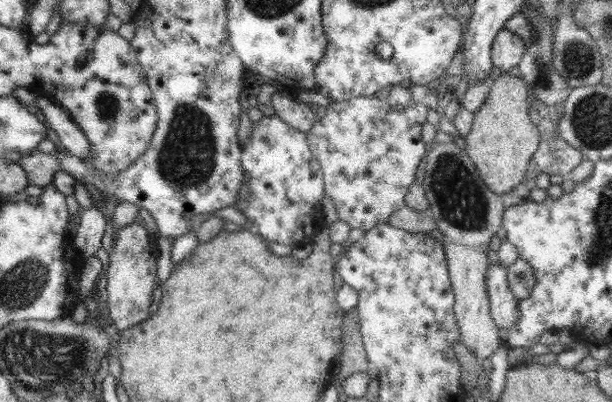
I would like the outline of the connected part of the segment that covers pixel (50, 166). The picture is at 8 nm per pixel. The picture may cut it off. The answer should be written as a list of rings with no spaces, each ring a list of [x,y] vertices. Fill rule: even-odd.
[[[33,149],[18,164],[24,169],[29,183],[35,187],[45,188],[53,181],[53,176],[60,171],[61,166],[53,154]]]

